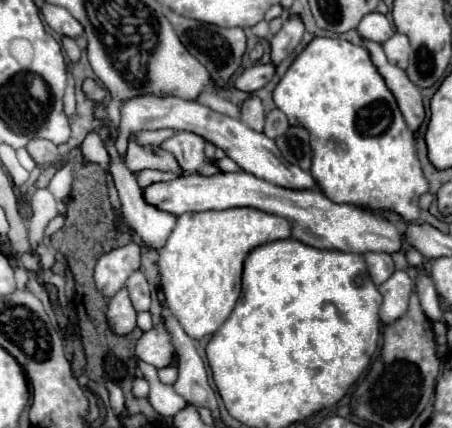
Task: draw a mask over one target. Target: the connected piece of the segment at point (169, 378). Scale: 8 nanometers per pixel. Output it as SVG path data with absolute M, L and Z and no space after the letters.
M174 354L172 362L168 366L164 366L164 368L158 370L158 378L164 384L174 384L176 382L176 378L178 378L178 358L176 358L176 354Z

